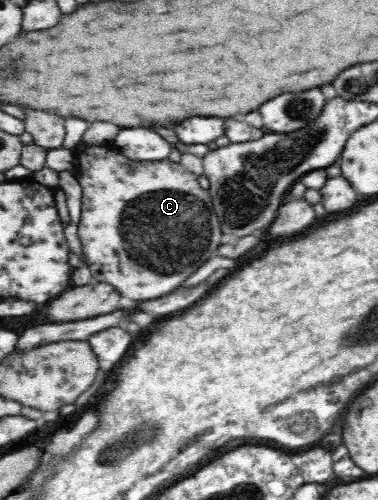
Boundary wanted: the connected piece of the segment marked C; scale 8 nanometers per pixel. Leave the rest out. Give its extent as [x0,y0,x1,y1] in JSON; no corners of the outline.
[74,142,223,301]

